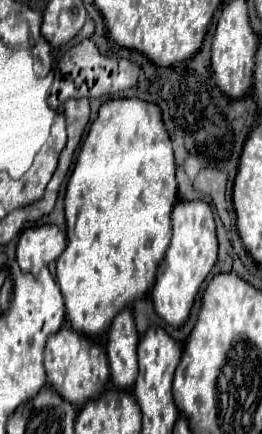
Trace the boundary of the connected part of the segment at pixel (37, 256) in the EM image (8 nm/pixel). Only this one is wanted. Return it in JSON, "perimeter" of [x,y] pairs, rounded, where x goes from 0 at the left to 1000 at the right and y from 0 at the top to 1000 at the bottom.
{"perimeter":[[[130,521],[84,535],[61,571],[61,599],[92,631],[137,641],[153,618],[206,604],[244,571],[252,539],[221,521]]]}

